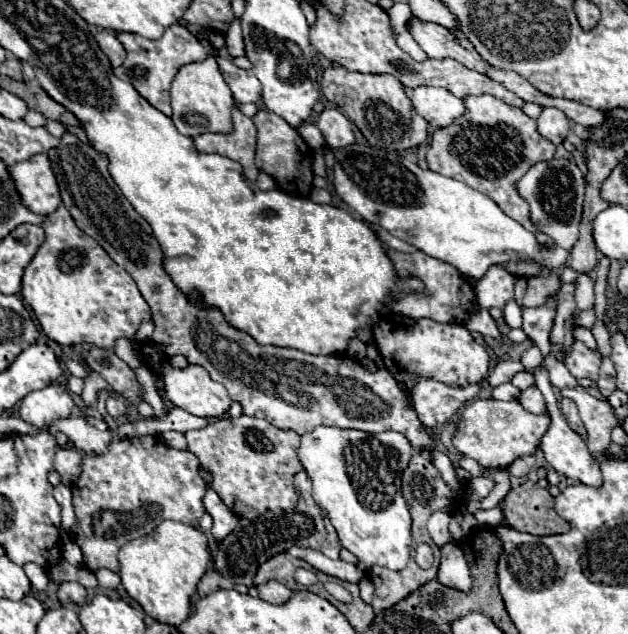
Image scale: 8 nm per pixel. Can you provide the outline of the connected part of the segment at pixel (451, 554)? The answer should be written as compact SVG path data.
M446 544L442 546L440 552L442 560L436 580L448 588L468 592L472 588L472 578L470 578L470 568L462 556L462 550L456 544Z

